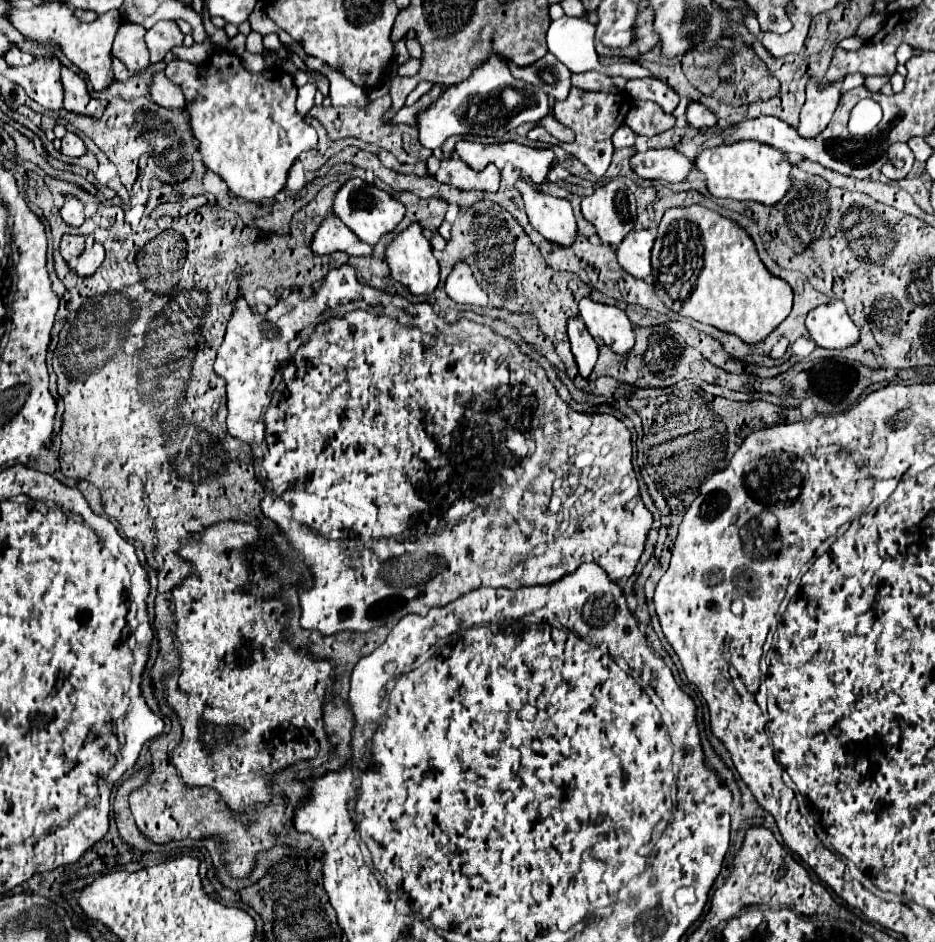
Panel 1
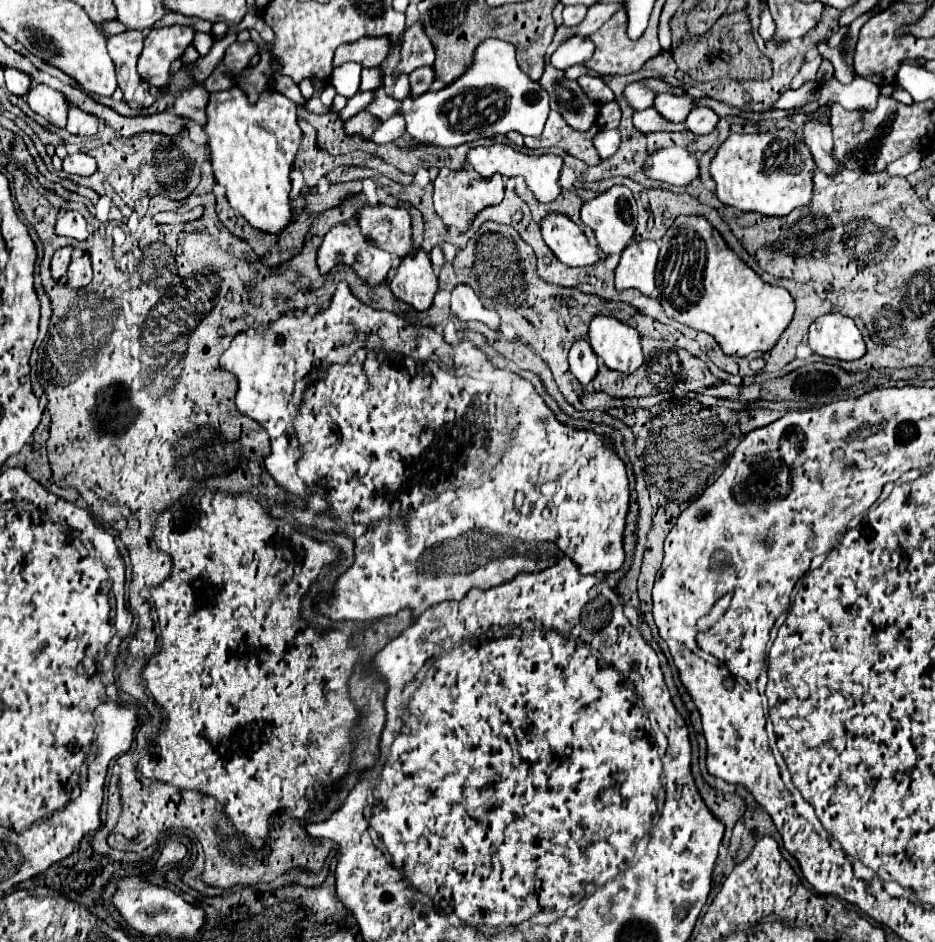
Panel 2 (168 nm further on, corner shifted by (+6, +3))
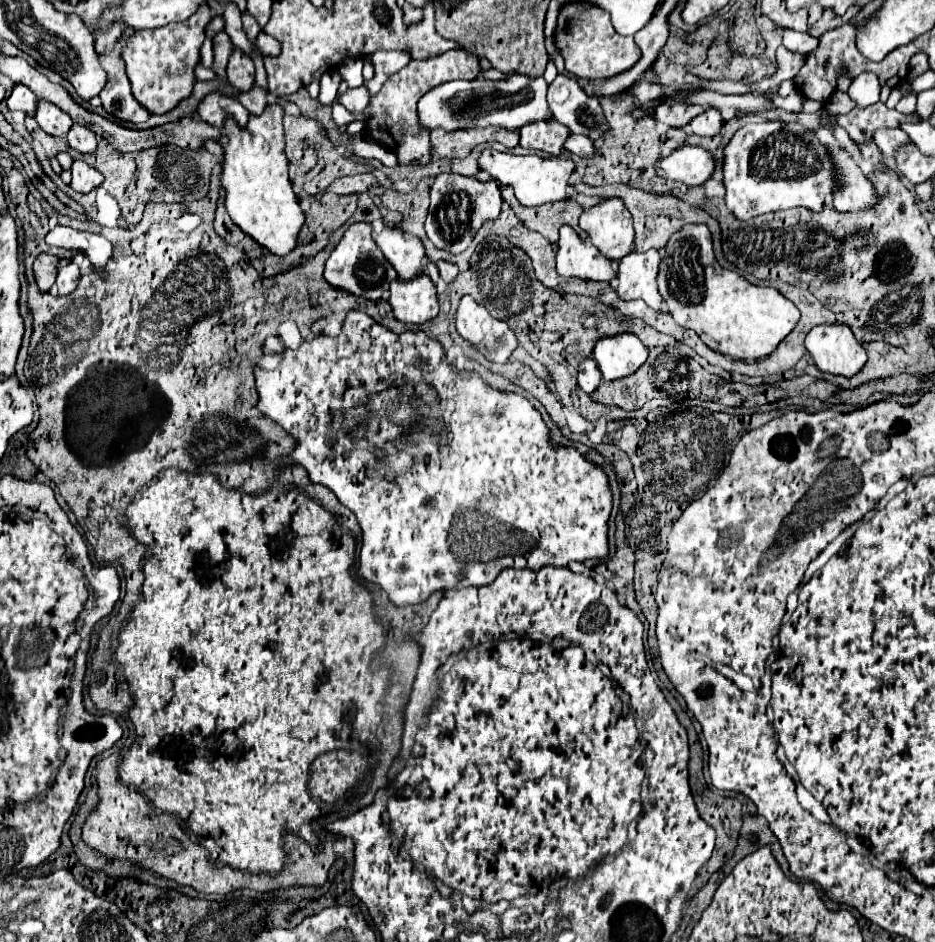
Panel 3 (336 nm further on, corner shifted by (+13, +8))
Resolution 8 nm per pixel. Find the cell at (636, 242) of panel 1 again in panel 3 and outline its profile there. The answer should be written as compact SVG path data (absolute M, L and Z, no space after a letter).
M658 250L648 252L628 252L618 266L616 274L616 292L622 300L644 300L654 310L660 310L662 296L656 286L660 254Z

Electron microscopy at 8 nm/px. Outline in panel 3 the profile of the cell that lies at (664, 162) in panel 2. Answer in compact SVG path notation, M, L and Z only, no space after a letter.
M680 146L670 156L662 156L656 162L656 174L670 178L686 186L704 184L714 172L714 158L700 146Z

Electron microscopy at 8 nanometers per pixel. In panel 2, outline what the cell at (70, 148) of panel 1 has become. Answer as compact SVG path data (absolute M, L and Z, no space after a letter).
M73 153L69 157L63 159L63 171L69 175L81 175L81 177L89 177L97 171L97 163L93 157L83 155L83 153Z

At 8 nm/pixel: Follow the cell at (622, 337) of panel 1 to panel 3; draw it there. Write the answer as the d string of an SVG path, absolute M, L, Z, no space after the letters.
M630 332L598 338L592 352L592 358L596 360L604 380L634 374L644 364L646 356L648 348Z

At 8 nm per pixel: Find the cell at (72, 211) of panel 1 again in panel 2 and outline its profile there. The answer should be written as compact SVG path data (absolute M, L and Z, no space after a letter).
M61 211L57 217L55 233L63 235L63 237L73 237L77 241L85 241L89 237L87 223L81 217L81 213L77 213L77 211Z

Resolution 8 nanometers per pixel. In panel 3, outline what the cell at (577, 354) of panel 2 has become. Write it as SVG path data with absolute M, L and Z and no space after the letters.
M584 358L580 364L578 364L578 386L590 394L592 390L598 388L598 384L602 382L602 374L598 372L598 366L592 358Z

